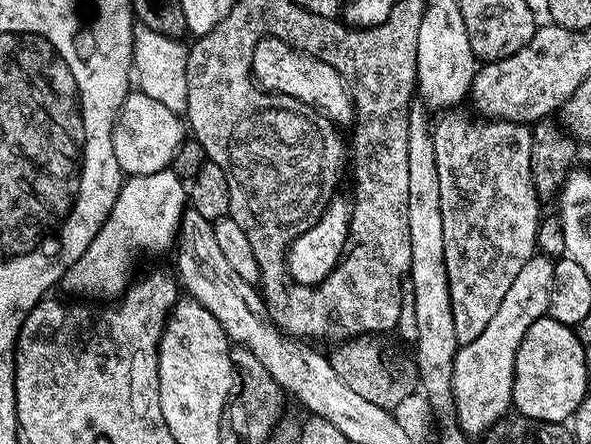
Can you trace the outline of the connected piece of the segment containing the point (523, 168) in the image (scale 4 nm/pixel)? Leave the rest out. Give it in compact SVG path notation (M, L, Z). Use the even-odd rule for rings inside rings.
M448 110L431 129L441 190L442 235L445 238L445 268L450 302L459 345L474 342L486 330L490 318L502 306L506 290L526 262L537 251L537 236L542 219L542 201L531 177L530 146L532 128L510 119L478 118L471 120L460 110Z

